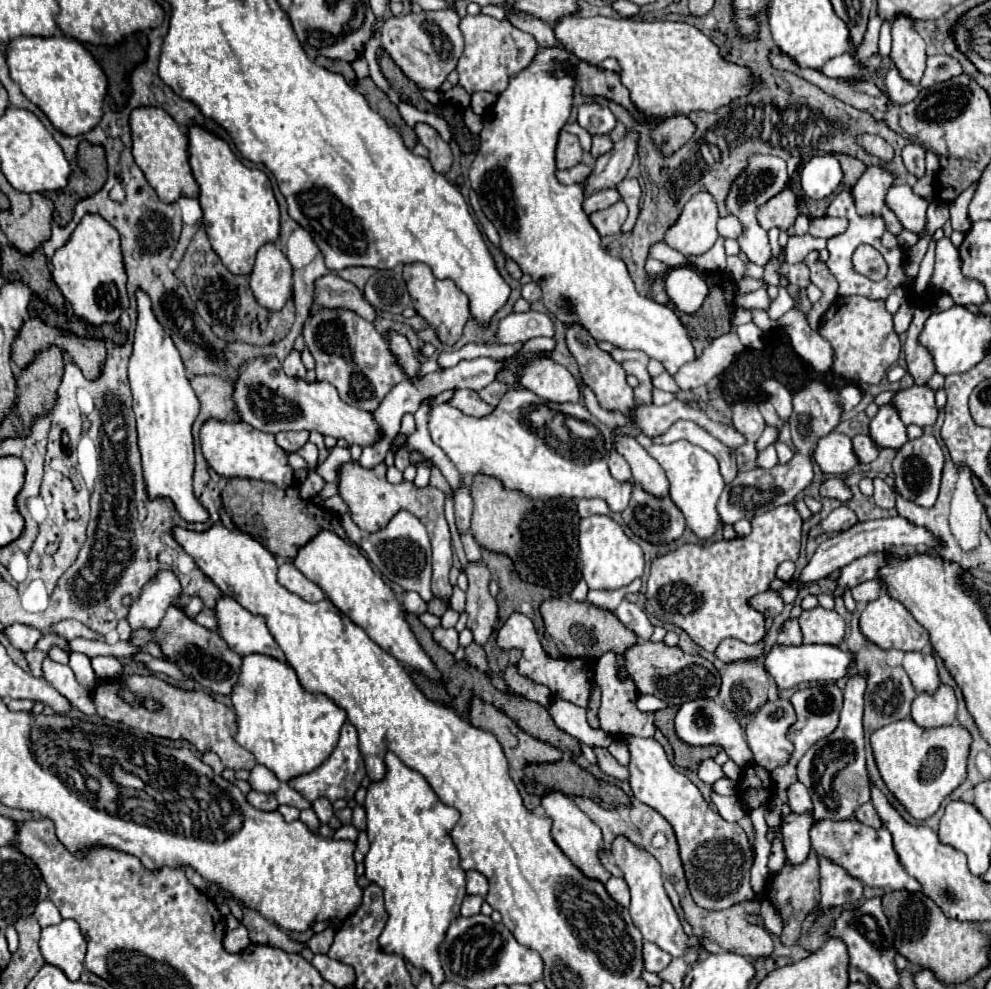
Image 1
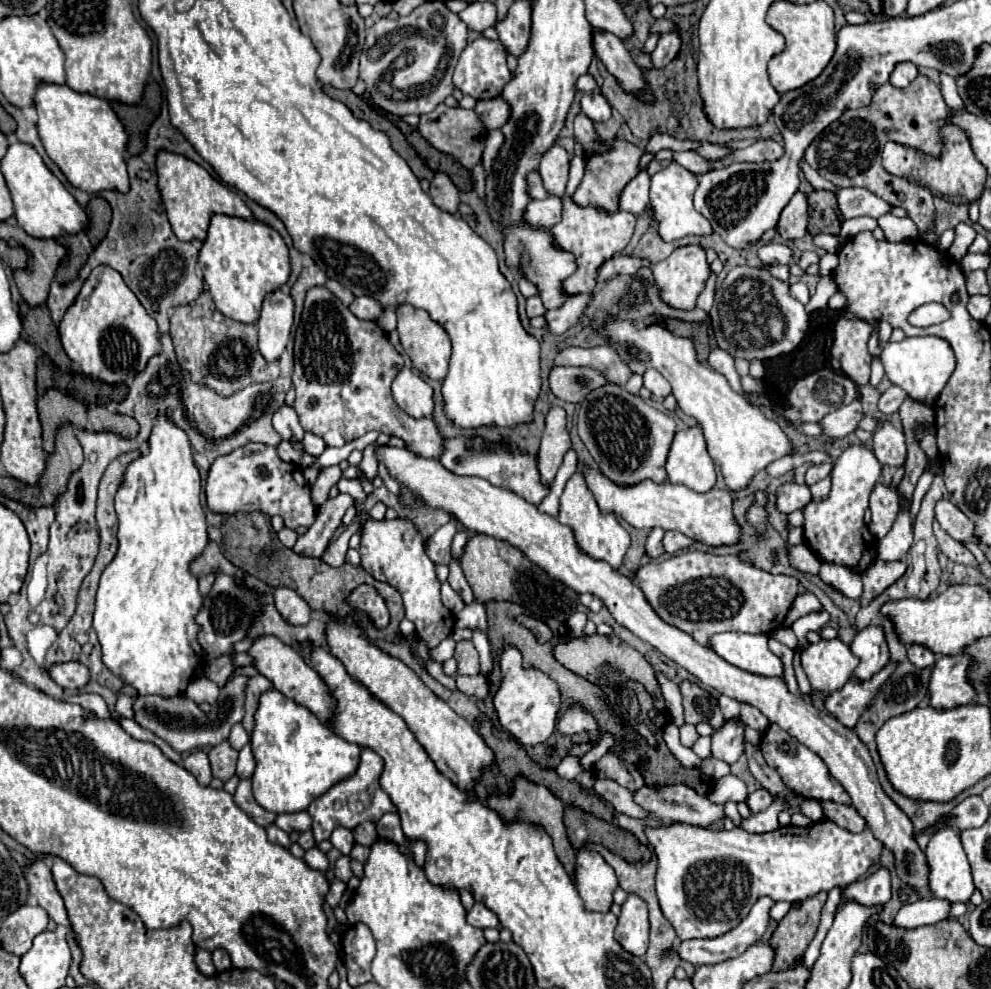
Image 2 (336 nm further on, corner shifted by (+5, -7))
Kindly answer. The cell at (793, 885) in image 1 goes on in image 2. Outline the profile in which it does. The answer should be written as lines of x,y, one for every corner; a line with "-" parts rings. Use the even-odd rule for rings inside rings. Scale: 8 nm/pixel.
819,892
809,900
797,902
791,906
789,914
779,922
771,938
771,946
775,948
775,972
793,968
795,962
803,958
809,942
815,938
825,900
827,894

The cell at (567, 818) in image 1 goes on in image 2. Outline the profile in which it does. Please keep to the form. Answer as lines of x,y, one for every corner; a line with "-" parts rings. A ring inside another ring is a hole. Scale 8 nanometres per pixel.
579,850
577,852
577,892
587,910
609,912
613,904
613,892
617,888
615,872
599,852

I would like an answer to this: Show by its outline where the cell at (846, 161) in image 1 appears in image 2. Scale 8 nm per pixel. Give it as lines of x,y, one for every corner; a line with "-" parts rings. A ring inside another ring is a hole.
815,190
809,194
809,234
839,234
841,222
833,192

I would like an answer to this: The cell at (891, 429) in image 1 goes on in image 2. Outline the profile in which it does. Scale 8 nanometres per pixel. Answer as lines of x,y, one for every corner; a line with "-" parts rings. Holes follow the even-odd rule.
849,446
833,462
833,484
823,500
811,500
803,508
803,540
805,546
819,558
819,562
829,562
845,566
857,574
865,572
877,558
877,538
871,534
863,522
863,514
869,506
869,494
877,484
881,474
881,464
867,446

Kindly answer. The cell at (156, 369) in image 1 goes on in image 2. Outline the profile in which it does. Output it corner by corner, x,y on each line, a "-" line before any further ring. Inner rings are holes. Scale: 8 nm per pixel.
157,416
149,438
149,454
129,464
125,482
115,496
119,552
101,574
93,618
93,628
103,652
103,664
127,686
135,688
139,696
181,696
185,694
189,682
197,678
195,670
203,666
203,650
197,642
199,624
195,622
195,616
203,604
203,596
199,592
197,576
193,576
189,570
189,564
203,554
209,542
199,494
201,480
193,462
193,450
189,446
187,434
167,416

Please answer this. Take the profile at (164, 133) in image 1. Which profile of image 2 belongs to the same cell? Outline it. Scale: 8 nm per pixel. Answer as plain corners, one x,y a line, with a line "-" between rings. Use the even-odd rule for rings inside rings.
159,152
157,176
159,176
159,190
161,190
161,198
163,198
169,222
179,240
185,240
185,242
205,240
213,214
227,214
227,216
235,216
243,220
253,220
253,212
247,208
247,204
241,200
237,192
217,182
205,168
201,168
199,164
191,162
185,156

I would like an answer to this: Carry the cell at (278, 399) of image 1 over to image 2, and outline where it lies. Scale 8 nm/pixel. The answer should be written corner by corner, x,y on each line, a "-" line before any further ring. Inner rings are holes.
379,446
377,448
377,460
383,462
391,476
413,490
425,504
433,508
441,508
449,514
455,514
457,520
469,530
485,536
493,536
497,540
503,540
521,552
543,568
553,580
563,582
577,594
589,592
597,596
615,622
619,626
625,626
631,630
635,636
641,640
649,642
655,646
661,654
665,654
669,660
673,660
677,666
685,668
689,674
693,674
701,684
711,686
719,694
725,694
741,704
751,704
761,714
769,718
769,722
781,726
785,732
795,736
801,744
805,744
809,750
819,754
823,762
827,764
831,776
845,788
845,792
851,796
853,806
857,812
867,820
869,830
873,836
883,842
889,850
893,850
895,856
895,872
901,878
903,884
913,886
917,890
929,890
927,882
927,860
925,854
919,850
917,840
913,838
913,824
911,820
903,814
903,810
883,792
875,764
869,756
867,746
857,738
857,734
849,728
845,728
841,722
837,722
831,714
817,710
813,704
803,700
801,696
795,696
787,690
783,680
769,678
769,676
757,676
751,672
745,672
729,662
725,662
721,656
717,656
713,650
707,646
701,646
689,636
687,632
679,630
677,626
667,624
663,618
657,616
641,588
629,578
623,576
617,568
609,566
605,560
595,560
587,556
573,534
573,528
561,524
557,518
543,514
537,510
535,504
529,504
525,498
517,496
515,492
509,492
507,488
497,488
491,482
483,478
467,478
467,476
457,476
441,466
437,460
427,460
421,458
407,448
389,448
389,446

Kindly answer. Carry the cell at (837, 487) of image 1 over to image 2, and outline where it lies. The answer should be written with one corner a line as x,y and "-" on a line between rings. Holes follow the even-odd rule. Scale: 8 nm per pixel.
781,484
777,490
775,490
775,508
781,512
781,514
789,514
793,510
801,510
809,500
811,500
811,492
807,486
801,486
801,484

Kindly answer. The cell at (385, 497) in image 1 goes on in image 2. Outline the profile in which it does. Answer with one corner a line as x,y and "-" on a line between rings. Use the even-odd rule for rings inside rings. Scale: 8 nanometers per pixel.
399,518
381,522
369,520
361,530
359,554
365,572
369,572
379,582
387,582
401,594
405,604
405,618
415,624
417,636
427,644
427,648
435,648
443,638
451,634
455,616
445,610
441,602
441,582
435,576
435,564
425,554
425,542
411,522

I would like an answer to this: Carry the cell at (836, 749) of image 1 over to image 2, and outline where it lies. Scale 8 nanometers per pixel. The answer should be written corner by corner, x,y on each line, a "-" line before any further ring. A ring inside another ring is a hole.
867,626
857,632
855,640
851,642
851,652
861,660
853,676
859,680
869,680
889,662
889,646
883,628

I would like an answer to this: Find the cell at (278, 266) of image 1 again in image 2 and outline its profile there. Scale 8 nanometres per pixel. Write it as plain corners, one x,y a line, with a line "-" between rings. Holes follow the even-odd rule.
281,290
269,294
261,308
259,326
259,352
267,362
281,358
293,324
293,300

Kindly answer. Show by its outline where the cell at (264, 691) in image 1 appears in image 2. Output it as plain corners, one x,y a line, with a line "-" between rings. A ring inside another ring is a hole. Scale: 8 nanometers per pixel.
269,690
259,700
251,748
257,762
255,774
251,778
253,794
255,800
273,814
293,814
307,810
309,804
333,788
333,784
353,776
361,752
357,744
339,738
305,706
285,698
279,690

